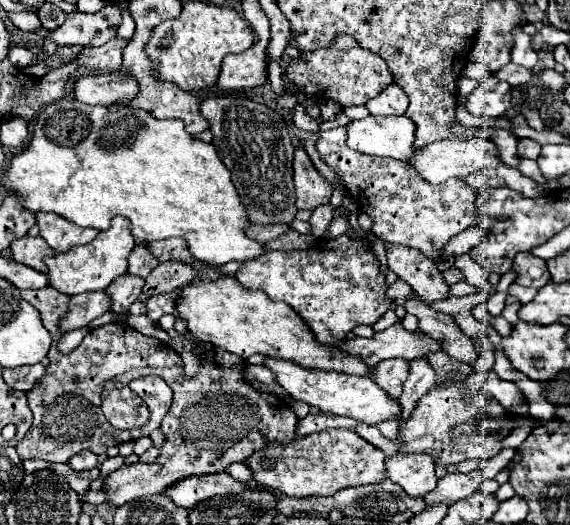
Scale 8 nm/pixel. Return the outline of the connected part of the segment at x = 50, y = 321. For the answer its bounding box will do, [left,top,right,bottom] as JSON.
[16,286,184,462]

